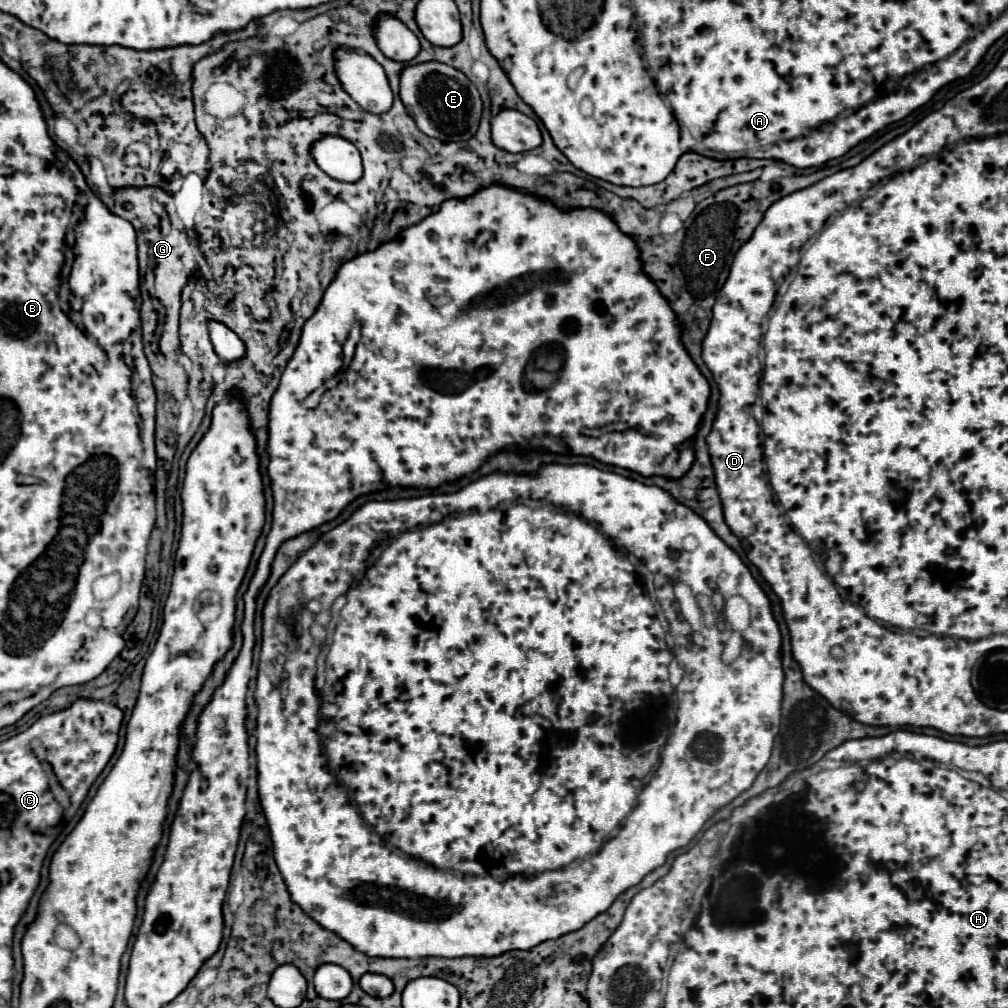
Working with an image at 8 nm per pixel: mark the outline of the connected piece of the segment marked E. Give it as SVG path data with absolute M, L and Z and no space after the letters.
M430 61L408 65L400 77L400 97L418 129L440 141L468 141L476 135L482 117L482 99L474 83L458 69Z

